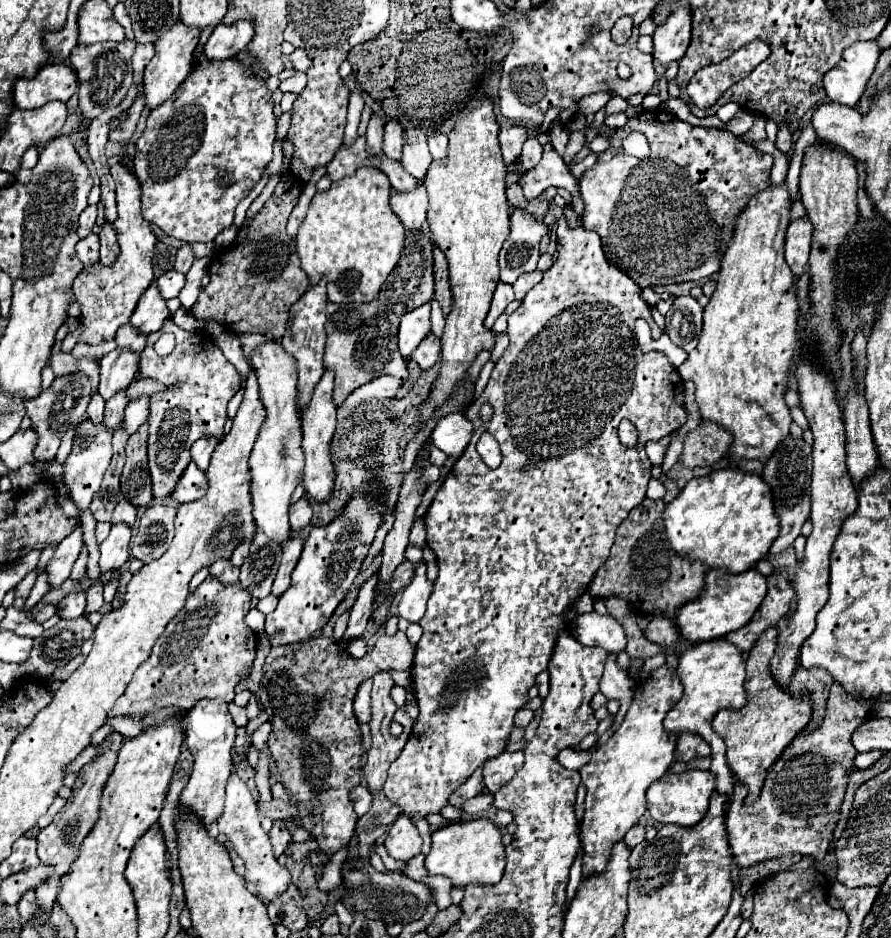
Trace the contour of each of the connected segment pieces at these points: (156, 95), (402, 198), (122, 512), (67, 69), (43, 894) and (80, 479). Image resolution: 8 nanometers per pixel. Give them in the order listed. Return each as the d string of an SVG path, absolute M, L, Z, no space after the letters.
M178 21L156 41L156 45L154 45L156 55L152 57L152 61L148 63L148 67L144 71L144 93L146 93L146 105L150 109L164 103L176 91L176 87L186 79L188 71L192 69L192 53L198 45L200 33L202 33L200 27L188 27L182 21Z
M418 185L410 193L392 191L390 207L400 217L406 229L410 231L420 229L422 221L426 221L426 209L428 209L428 195L426 195L424 185Z
M122 499L122 501L116 505L116 509L114 509L112 523L128 523L128 525L132 527L134 521L136 521L136 507L134 507L130 501Z
M46 65L34 79L18 79L14 103L20 109L36 109L54 99L68 101L78 87L78 75L70 65Z
M56 873L56 877L52 877L48 883L40 885L36 889L36 897L40 901L40 913L48 915L48 907L52 907L52 903L56 901L58 897L58 891L60 891L60 875Z
M86 419L74 437L74 445L72 451L68 455L68 459L64 461L64 471L66 471L66 487L74 499L74 503L80 509L88 509L92 495L100 489L102 483L102 475L112 459L112 429L108 429L104 423L92 423L90 419Z

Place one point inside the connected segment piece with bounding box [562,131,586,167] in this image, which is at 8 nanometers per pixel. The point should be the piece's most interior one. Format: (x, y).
(577, 139)

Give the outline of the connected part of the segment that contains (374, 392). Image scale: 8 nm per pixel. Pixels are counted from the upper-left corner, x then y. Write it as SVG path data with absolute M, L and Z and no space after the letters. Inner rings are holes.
M382 375L382 377L376 377L374 381L366 383L364 387L356 389L342 407L346 409L356 409L360 403L368 401L368 399L394 399L398 389L402 387L402 383L392 377L392 375Z

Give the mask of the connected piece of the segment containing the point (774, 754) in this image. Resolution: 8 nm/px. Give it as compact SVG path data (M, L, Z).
M768 627L746 659L746 693L748 703L744 709L734 711L718 711L718 715L712 721L714 731L726 741L726 759L730 769L736 773L738 781L748 785L748 797L744 803L752 803L760 797L762 791L762 779L768 773L768 767L780 757L780 751L788 747L788 743L808 725L812 717L812 699L810 695L802 693L794 697L790 691L784 691L776 679L770 673L770 659L776 649L778 629Z

